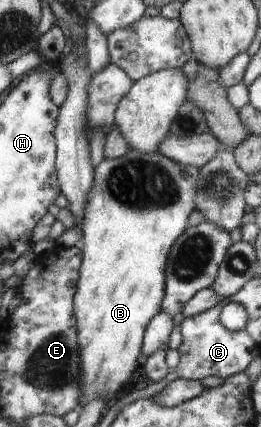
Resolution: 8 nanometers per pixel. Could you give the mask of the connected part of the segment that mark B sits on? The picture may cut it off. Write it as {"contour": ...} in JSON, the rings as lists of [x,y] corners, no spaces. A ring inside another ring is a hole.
{"contour":[[[130,149],[122,157],[106,158],[95,166],[96,182],[93,185],[89,196],[87,197],[87,208],[83,217],[82,239],[79,243],[80,250],[83,252],[83,261],[79,274],[80,294],[76,294],[75,310],[80,310],[80,342],[84,342],[84,378],[88,378],[88,382],[84,382],[83,400],[81,406],[88,401],[97,398],[98,395],[106,397],[107,400],[115,398],[116,392],[122,388],[122,384],[130,378],[130,374],[134,372],[134,368],[138,366],[138,356],[140,356],[140,346],[142,346],[142,336],[146,336],[144,330],[146,324],[150,324],[152,320],[163,309],[165,300],[166,274],[165,267],[167,259],[174,242],[186,231],[188,226],[188,216],[194,210],[194,198],[197,198],[199,190],[197,182],[200,174],[200,168],[191,165],[182,165],[173,162],[165,155],[159,152],[143,153],[135,149]]]}

